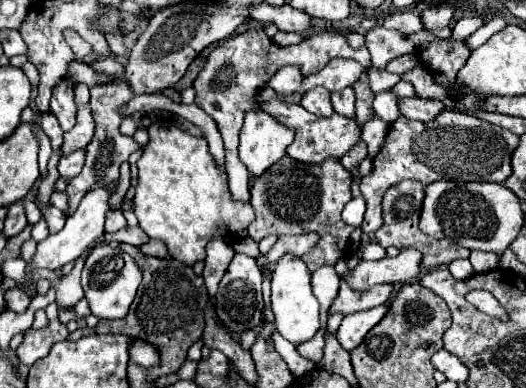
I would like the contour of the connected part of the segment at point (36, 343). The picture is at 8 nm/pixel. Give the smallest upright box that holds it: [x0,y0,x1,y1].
[17,302,69,366]

